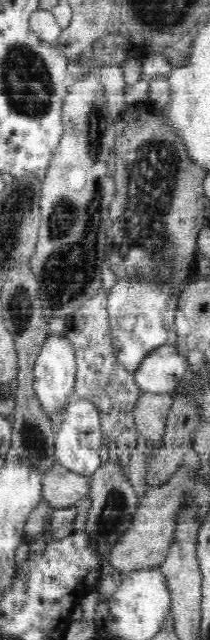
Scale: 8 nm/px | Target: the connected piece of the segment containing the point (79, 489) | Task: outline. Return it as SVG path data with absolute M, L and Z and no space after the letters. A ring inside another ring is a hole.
M53 463L42 481L42 498L51 507L70 508L87 498L90 477L69 471L63 464Z

